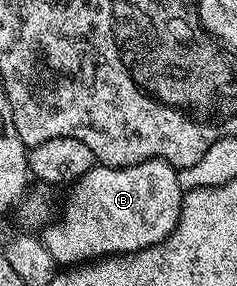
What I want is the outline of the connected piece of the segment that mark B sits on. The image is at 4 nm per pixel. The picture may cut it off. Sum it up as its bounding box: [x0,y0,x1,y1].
[41,161,183,267]

